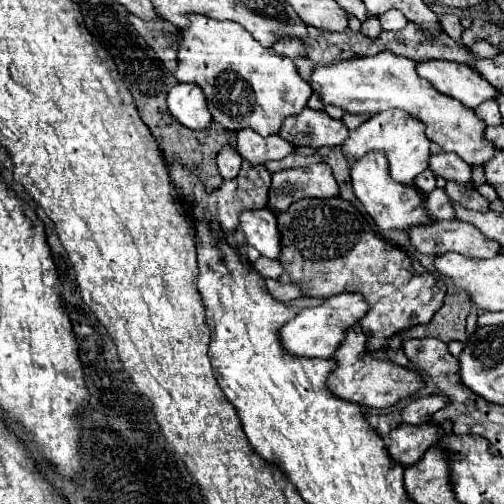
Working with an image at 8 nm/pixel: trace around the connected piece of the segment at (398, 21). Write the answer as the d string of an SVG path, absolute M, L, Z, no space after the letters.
M390 9L379 16L379 20L384 31L401 30L408 23L403 13L397 9Z

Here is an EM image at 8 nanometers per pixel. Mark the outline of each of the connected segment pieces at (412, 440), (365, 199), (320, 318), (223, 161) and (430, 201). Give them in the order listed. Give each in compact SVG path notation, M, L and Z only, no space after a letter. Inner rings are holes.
M432 423L424 425L400 425L390 431L390 457L400 465L414 465L426 449L430 449L440 439L440 429Z
M366 153L362 159L354 161L354 165L350 167L350 177L354 195L360 199L366 213L382 231L408 229L410 225L432 223L432 219L424 213L424 197L420 195L420 191L414 185L396 183L388 173L388 161L382 153Z
M340 293L334 297L328 297L322 301L322 305L306 307L302 309L294 319L290 319L278 333L282 347L298 357L322 357L330 359L340 341L344 339L346 327L352 327L364 313L368 311L368 305L360 293Z
M228 145L218 153L218 169L224 179L234 179L240 171L240 163L242 163L242 157L238 155L236 149Z
M434 189L426 195L426 213L430 213L432 219L454 219L454 209L450 199L442 189Z

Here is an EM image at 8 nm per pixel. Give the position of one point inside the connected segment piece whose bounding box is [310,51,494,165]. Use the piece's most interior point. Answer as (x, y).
(369, 85)

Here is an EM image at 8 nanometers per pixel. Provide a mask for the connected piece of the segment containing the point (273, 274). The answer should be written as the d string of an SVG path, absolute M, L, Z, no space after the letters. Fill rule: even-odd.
M260 257L252 263L252 267L262 275L262 277L270 277L270 279L278 279L282 275L282 265L274 259L266 259L266 257Z

